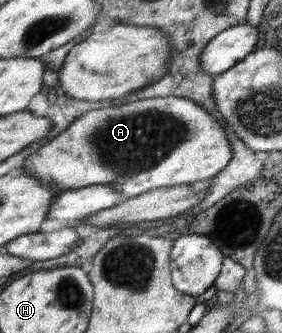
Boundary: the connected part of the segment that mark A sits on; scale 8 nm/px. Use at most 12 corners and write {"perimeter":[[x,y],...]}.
{"perimeter":[[188,98],[86,112],[24,160],[61,191],[130,199],[233,154]]}

